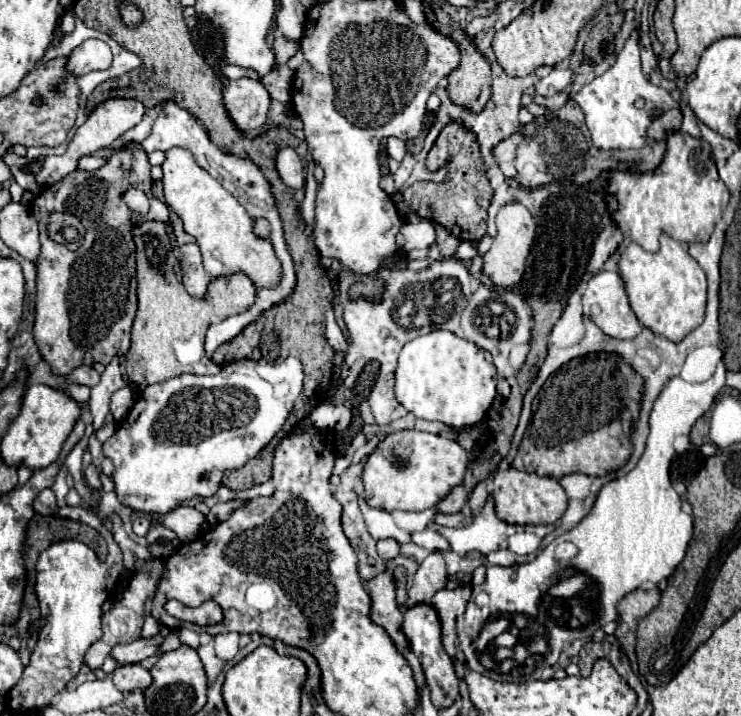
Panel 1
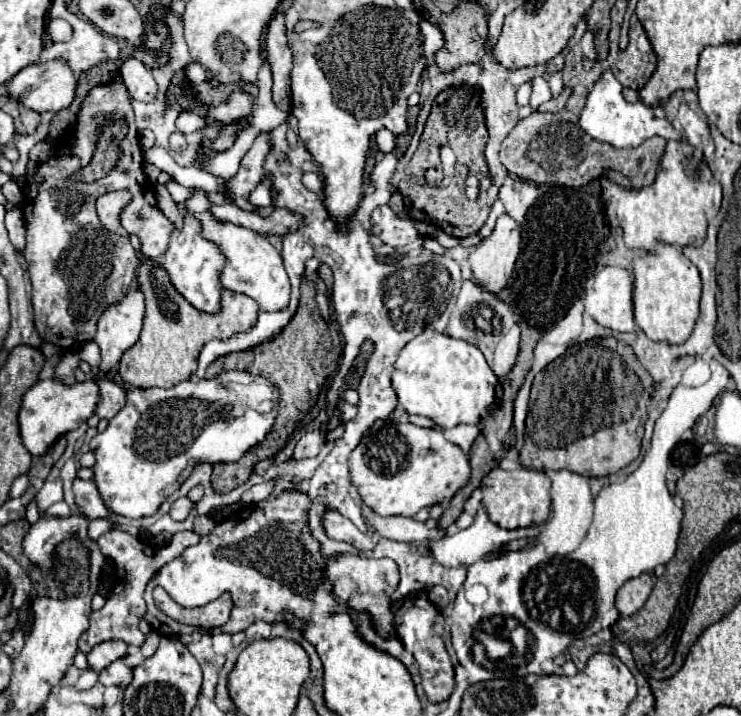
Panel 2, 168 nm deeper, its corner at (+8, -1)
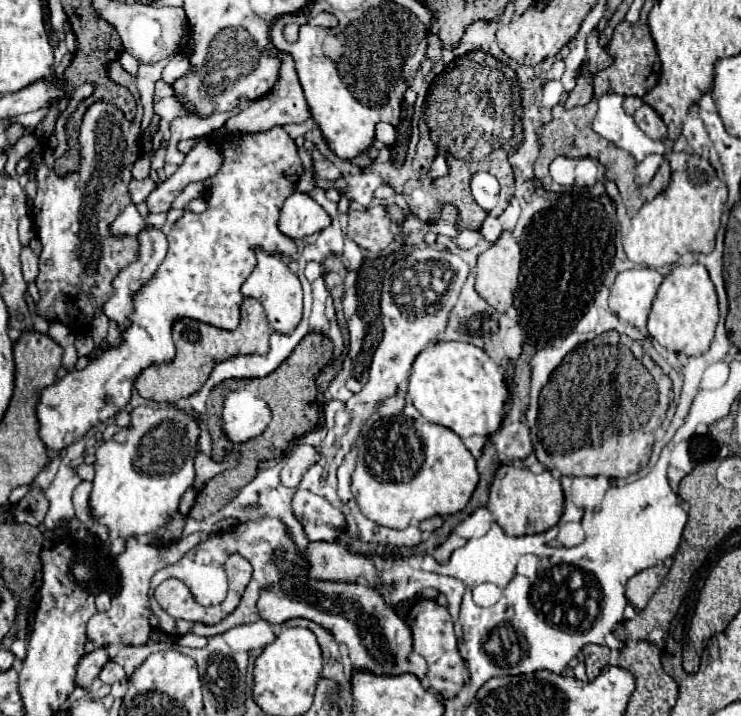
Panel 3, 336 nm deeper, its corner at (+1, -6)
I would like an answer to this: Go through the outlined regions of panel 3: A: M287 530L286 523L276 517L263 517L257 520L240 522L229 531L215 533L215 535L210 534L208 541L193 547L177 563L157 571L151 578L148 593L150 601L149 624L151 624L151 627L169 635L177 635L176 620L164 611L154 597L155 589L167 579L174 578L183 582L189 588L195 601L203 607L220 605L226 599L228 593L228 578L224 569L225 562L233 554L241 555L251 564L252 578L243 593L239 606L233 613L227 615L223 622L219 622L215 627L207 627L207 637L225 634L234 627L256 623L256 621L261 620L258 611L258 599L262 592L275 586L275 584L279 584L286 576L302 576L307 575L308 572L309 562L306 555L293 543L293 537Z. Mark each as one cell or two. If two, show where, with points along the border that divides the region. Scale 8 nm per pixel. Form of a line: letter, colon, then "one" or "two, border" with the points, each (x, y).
A: one

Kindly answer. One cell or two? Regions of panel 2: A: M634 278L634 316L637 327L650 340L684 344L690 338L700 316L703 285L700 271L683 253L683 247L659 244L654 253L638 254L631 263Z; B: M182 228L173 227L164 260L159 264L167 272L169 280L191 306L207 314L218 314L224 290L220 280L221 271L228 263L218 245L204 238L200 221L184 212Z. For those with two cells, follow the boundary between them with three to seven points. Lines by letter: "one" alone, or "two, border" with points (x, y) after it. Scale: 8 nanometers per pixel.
A: one
B: one

